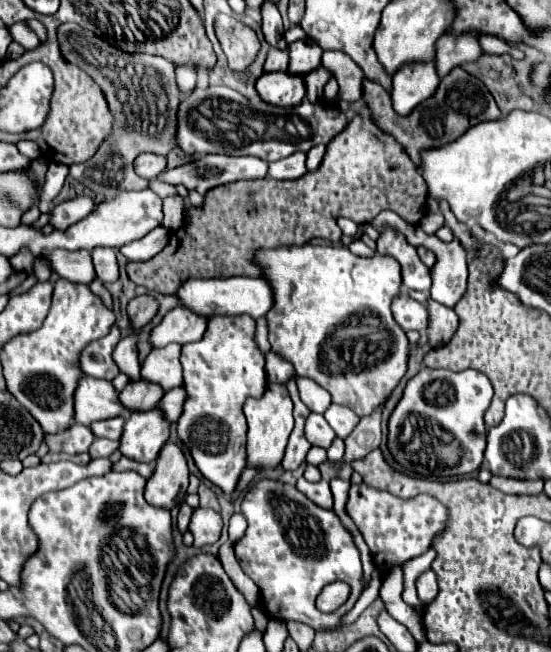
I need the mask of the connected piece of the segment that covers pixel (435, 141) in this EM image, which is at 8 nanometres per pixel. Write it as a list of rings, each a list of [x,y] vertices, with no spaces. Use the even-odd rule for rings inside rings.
[[[463,68],[451,70],[439,84],[439,90],[425,102],[421,102],[411,114],[407,116],[397,116],[393,106],[391,106],[391,94],[385,90],[381,84],[363,80],[363,98],[367,106],[371,108],[371,114],[381,126],[381,130],[387,130],[387,134],[395,136],[399,144],[407,150],[409,158],[415,162],[417,168],[421,168],[421,152],[431,150],[431,148],[441,148],[453,140],[457,140],[461,134],[465,134],[471,126],[489,122],[489,120],[499,120],[501,112],[493,100],[493,96],[487,92],[483,82],[479,82],[475,76],[467,74]]]

